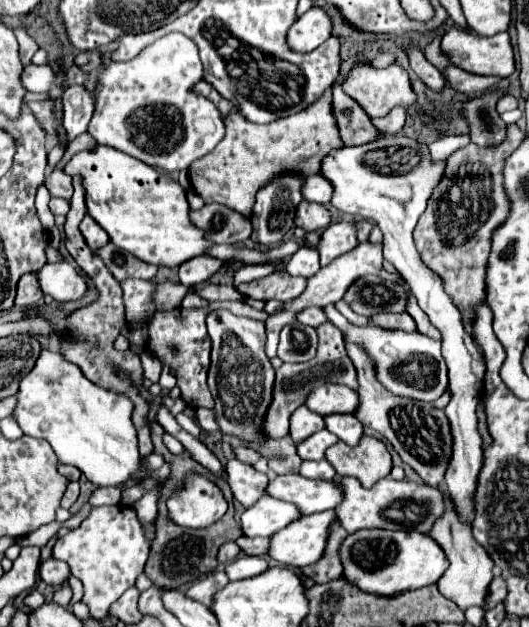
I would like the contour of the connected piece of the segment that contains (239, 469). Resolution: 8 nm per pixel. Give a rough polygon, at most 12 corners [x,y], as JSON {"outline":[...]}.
{"outline":[[227,460],[233,496],[253,506],[265,496],[267,476],[239,460]]}

